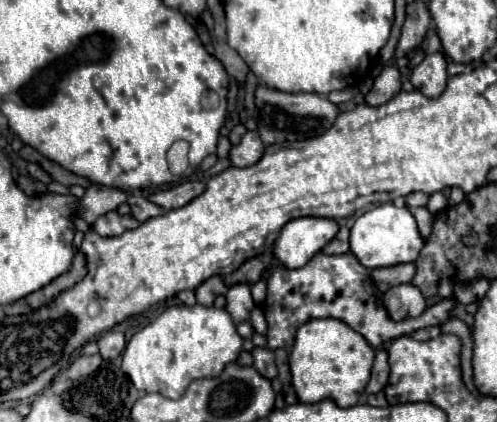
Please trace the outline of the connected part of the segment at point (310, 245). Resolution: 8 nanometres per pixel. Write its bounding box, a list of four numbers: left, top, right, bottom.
[275,217,339,267]

